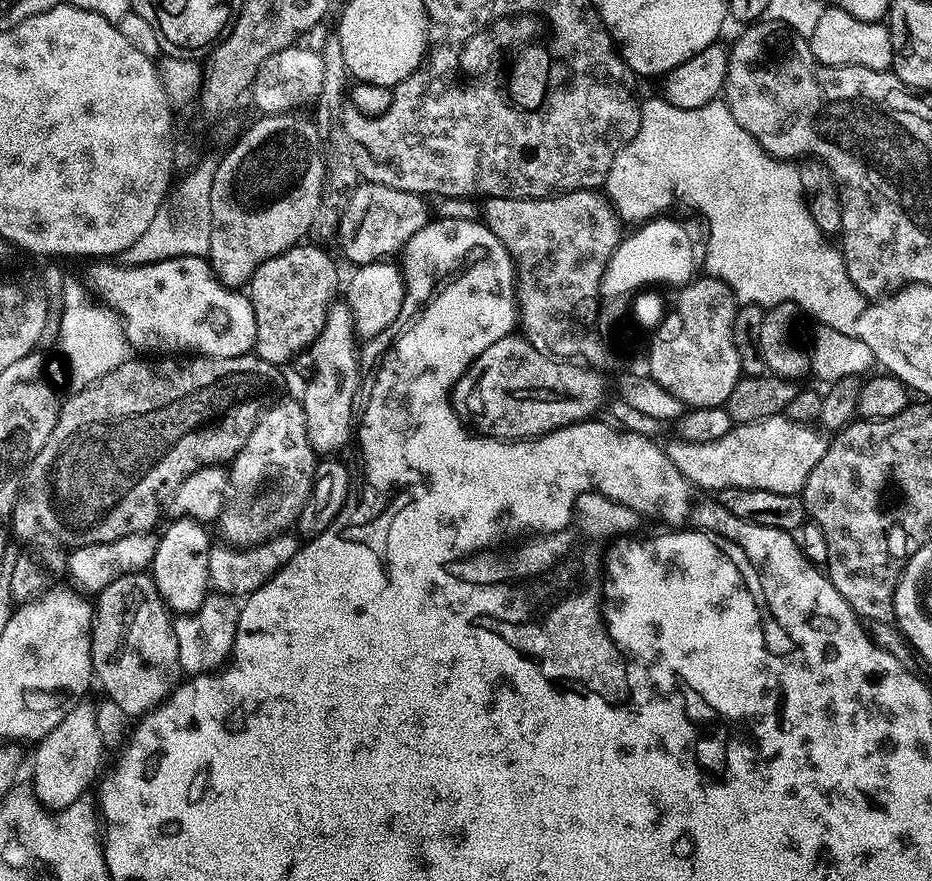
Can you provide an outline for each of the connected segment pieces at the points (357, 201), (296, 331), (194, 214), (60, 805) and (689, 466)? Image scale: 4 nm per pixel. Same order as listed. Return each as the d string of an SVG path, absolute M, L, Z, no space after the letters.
M357 183L351 189L348 205L340 216L340 225L336 228L336 240L340 243L340 252L352 263L352 266L375 264L399 253L405 244L428 224L429 201L419 192L394 190L381 184Z
M301 242L258 266L246 292L256 319L255 355L283 366L300 351L311 349L326 320L336 292L336 264L320 248Z
M196 166L185 176L188 177L180 185L175 185L170 202L160 205L158 214L154 214L154 222L146 226L146 234L142 234L142 238L138 238L138 242L134 242L134 246L128 249L126 260L129 265L151 264L153 260L169 260L171 256L207 257L212 222L206 214L210 210L212 174Z
M77 706L70 710L70 714L66 714L66 718L62 718L62 722L58 722L58 726L54 726L54 730L50 730L50 734L46 734L35 745L30 788L41 808L53 813L61 812L63 808L69 808L72 803L81 799L91 784L93 787L101 771L100 759L104 756L106 745L98 734L95 709L84 707Z
M786 414L771 416L770 418L762 418L758 422L750 422L749 424L737 424L726 434L722 434L722 438L717 438L715 442L690 442L683 438L672 440L669 444L663 445L664 453L670 458L670 462L674 462L674 466L678 466L678 470L686 477L693 489L703 490L708 494L719 494L727 488L749 488L750 490L770 490L774 494L800 494L803 493L806 486L806 478L810 478L810 470L814 470L814 466L818 466L818 462L822 458L822 454L826 454L828 449L828 440L823 431L815 432L817 429L810 424L799 424L794 422Z

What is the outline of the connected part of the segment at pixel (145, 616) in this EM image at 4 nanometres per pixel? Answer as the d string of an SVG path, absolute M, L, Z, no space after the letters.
M149 573L122 575L97 593L93 607L91 664L93 677L101 684L105 697L116 702L128 718L138 718L153 710L176 686L178 674L182 672L177 636L173 632L168 607Z

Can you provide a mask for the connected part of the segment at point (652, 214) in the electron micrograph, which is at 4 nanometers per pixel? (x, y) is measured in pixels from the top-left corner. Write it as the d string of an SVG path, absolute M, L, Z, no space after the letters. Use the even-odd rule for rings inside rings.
M663 98L648 101L645 99L640 106L638 134L634 134L632 141L622 145L614 154L614 162L610 166L610 174L606 181L607 188L607 199L610 201L616 215L624 222L628 222L628 220L647 222L659 217L661 214L667 213L664 211L667 210L668 203L671 200L685 200L688 204L697 204L700 207L701 214L708 219L708 245L705 246L704 252L702 248L703 271L707 275L726 282L726 286L730 286L730 290L735 294L740 304L758 304L765 310L771 308L774 304L795 304L803 315L805 312L806 315L813 316L817 325L826 328L841 327L844 321L840 320L855 322L866 306L866 298L860 293L858 286L854 286L854 282L850 282L850 274L846 270L843 251L837 245L835 248L834 245L827 244L824 241L827 239L821 232L820 227L816 225L814 218L810 218L810 210L804 200L799 167L795 163L778 160L776 157L771 156L769 152L764 152L760 143L750 134L746 134L746 130L742 130L742 126L738 126L738 122L734 122L734 114L730 114L728 105L723 99L714 99L698 110L682 110Z

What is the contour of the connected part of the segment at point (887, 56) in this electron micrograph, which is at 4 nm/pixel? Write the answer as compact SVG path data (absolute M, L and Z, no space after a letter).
M825 7L807 41L814 58L826 66L866 66L866 70L879 72L889 71L892 67L892 43L887 23L863 20L844 8Z

